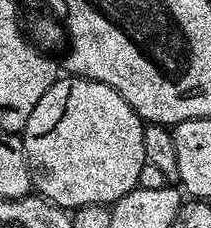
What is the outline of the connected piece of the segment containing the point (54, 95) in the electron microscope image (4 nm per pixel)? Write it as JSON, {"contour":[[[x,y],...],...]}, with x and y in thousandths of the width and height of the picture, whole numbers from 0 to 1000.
{"contour":[[[280,333],[209,417],[190,452],[152,469],[133,539],[104,561],[104,640],[123,711],[142,724],[142,789],[194,860],[289,917],[346,925],[403,899],[536,904],[588,855],[654,825],[664,732],[697,724],[682,680],[682,535],[645,509],[626,469],[531,382],[493,364],[422,355],[412,338]]]}

